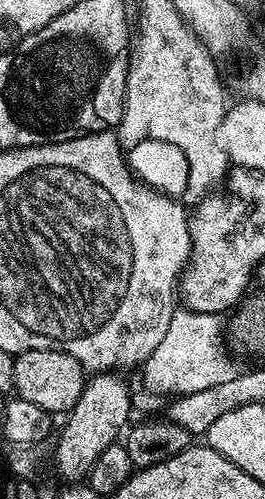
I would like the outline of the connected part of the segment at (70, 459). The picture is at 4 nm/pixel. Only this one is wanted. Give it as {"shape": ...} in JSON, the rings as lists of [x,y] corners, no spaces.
{"shape":[[[98,373],[83,388],[81,398],[66,413],[63,429],[58,429],[59,446],[55,450],[55,468],[67,482],[79,482],[90,472],[93,462],[101,458],[101,450],[116,443],[128,427],[127,419],[133,416],[132,393],[128,386],[114,373]]]}

